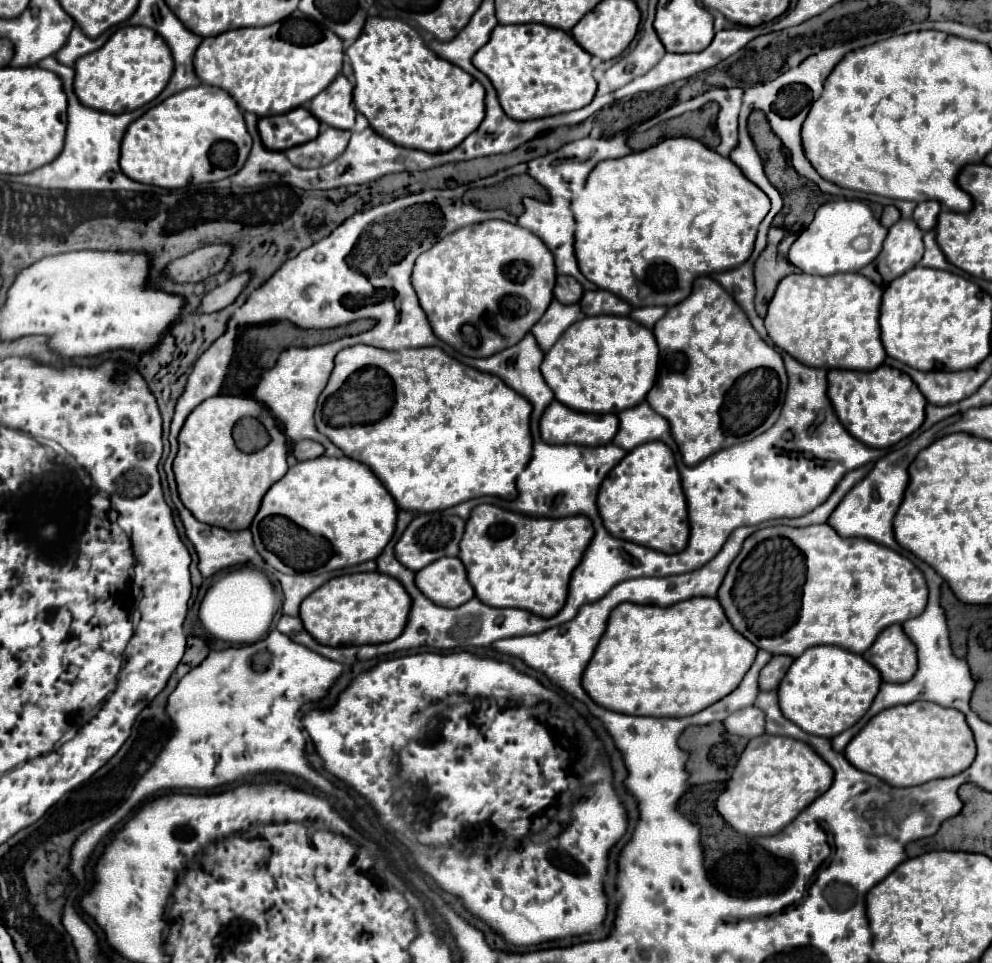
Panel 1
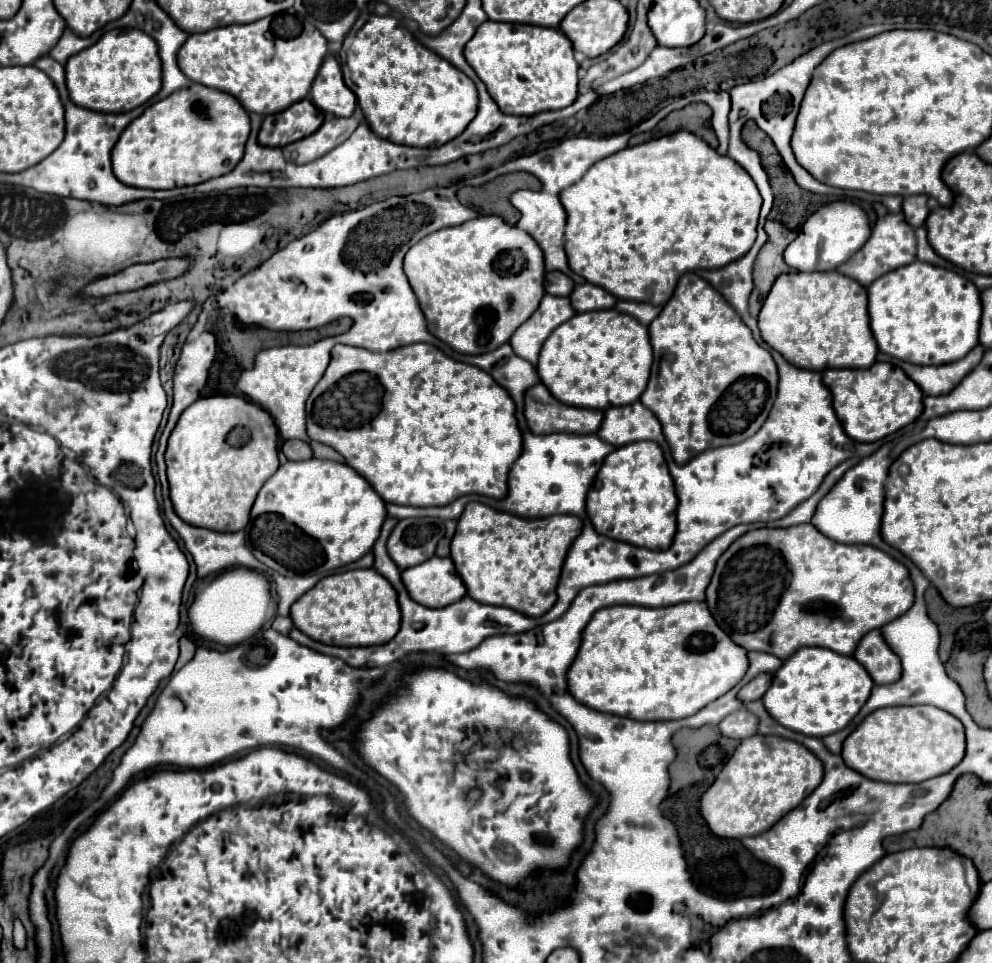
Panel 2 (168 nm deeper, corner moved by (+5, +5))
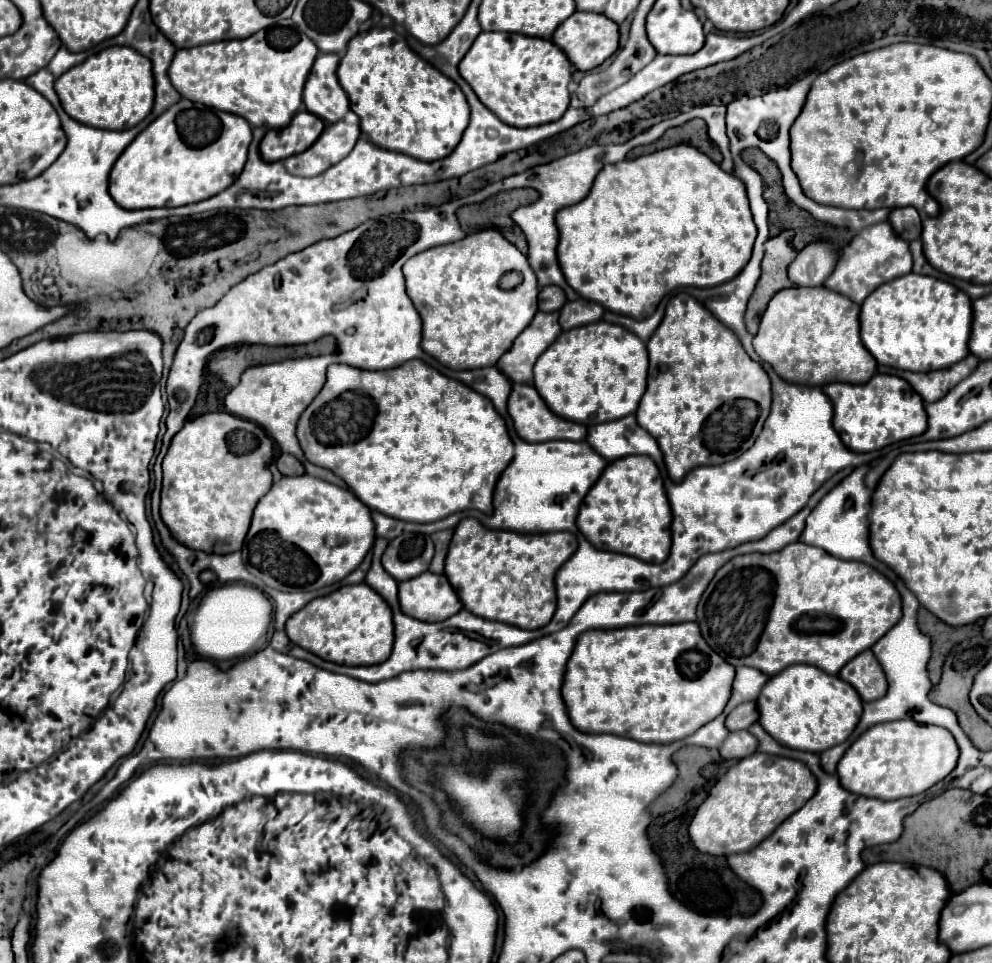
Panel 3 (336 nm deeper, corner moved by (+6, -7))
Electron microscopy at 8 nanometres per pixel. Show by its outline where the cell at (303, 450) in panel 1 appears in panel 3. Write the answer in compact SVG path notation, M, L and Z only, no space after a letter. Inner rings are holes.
M280 455L276 467L282 475L304 475L304 467L294 455Z

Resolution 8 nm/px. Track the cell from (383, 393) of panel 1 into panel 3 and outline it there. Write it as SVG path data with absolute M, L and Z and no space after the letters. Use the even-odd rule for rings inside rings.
M418 359L386 371L330 365L322 391L298 421L296 437L306 459L344 479L368 509L414 523L432 523L464 509L478 509L490 515L494 485L514 457L506 423L492 409L488 397L444 377Z

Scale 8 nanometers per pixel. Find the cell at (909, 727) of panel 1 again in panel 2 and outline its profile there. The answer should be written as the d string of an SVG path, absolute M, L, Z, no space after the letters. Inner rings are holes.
M883 707L867 715L843 741L843 761L861 775L885 783L921 783L951 771L965 755L963 725L951 713L929 707Z

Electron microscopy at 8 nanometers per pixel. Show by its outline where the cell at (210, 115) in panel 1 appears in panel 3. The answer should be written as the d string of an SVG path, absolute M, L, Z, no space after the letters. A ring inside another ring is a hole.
M180 99L154 119L118 157L110 171L112 199L130 211L180 207L228 189L242 173L252 127L244 117Z

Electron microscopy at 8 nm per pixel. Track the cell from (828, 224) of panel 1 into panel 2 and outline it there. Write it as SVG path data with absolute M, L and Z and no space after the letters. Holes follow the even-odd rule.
M831 201L821 205L801 227L797 239L785 249L785 263L797 271L831 271L845 263L851 253L861 249L861 243L869 239L871 225L867 213L851 201Z

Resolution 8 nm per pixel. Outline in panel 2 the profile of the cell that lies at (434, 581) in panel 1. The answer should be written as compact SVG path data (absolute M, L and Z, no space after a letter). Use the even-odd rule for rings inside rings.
M435 555L421 565L405 569L401 577L409 595L427 607L451 605L467 593L449 557Z

